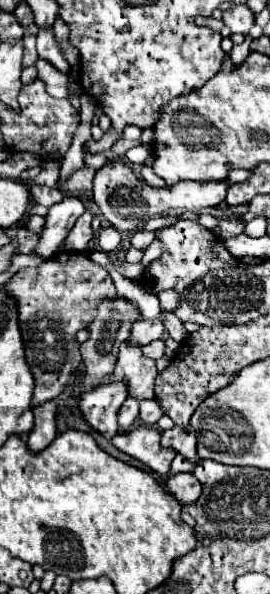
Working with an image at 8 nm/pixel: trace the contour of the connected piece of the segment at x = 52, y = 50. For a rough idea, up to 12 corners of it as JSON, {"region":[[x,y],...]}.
{"region":[[39,29],[37,53],[59,71],[67,73],[63,59],[53,31]]}

